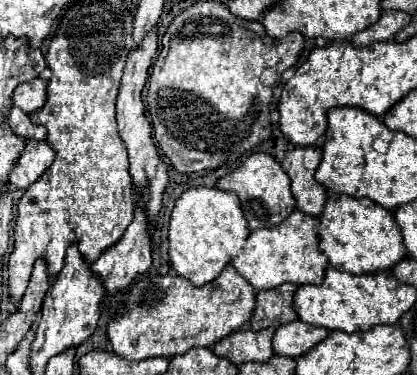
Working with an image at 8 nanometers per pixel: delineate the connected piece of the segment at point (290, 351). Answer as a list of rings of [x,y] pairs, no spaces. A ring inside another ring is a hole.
[[[294,320],[276,328],[272,338],[272,348],[274,354],[278,356],[298,358],[304,352],[308,352],[312,346],[316,346],[320,340],[324,340],[326,334],[328,334],[326,328],[316,328],[302,320]]]

